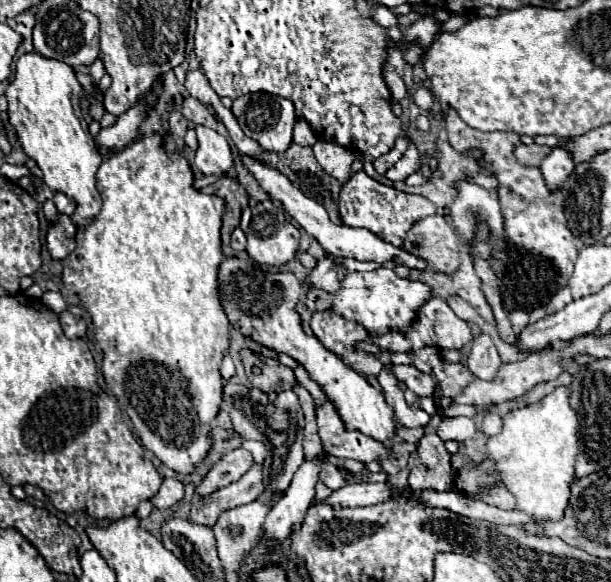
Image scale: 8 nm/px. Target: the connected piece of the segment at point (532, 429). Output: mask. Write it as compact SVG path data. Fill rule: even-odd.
M561 386L561 388L553 390L551 394L547 394L541 402L525 406L525 408L517 408L513 412L505 414L503 416L503 430L499 434L491 436L485 444L489 460L495 464L495 470L499 474L501 482L507 486L507 490L517 500L517 510L535 518L533 522L521 524L521 528L527 534L543 536L543 528L539 526L539 522L555 522L555 520L563 518L563 510L567 508L567 502L569 502L569 490L575 480L573 464L575 464L575 456L579 454L577 426L579 426L577 414L569 406L569 388Z

